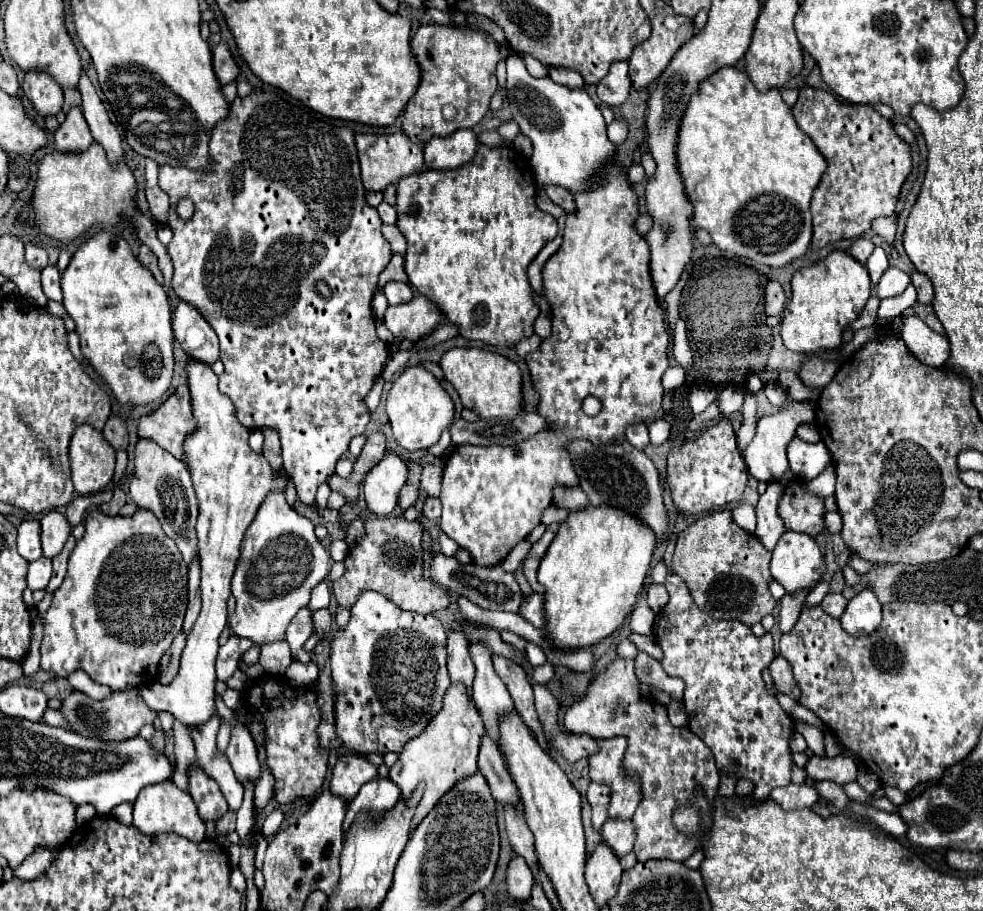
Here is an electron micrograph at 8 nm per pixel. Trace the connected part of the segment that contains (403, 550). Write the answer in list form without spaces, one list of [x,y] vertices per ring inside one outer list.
[[[401,517],[371,519],[365,523],[367,537],[357,543],[345,557],[347,573],[333,581],[333,593],[341,607],[351,609],[359,593],[373,589],[393,601],[399,609],[417,613],[435,613],[449,605],[449,593],[435,585],[431,579],[423,577],[423,529],[417,521],[405,521]]]

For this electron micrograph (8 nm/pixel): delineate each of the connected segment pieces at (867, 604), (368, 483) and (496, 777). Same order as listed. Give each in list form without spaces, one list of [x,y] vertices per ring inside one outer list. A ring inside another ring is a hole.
[[[867,587],[849,601],[841,617],[841,625],[853,637],[871,635],[877,625],[881,625],[881,603],[877,601],[873,589]]]
[[[387,451],[363,481],[363,497],[367,501],[367,509],[377,515],[393,513],[397,507],[397,493],[401,491],[401,485],[407,483],[407,477],[407,463],[397,453]]]
[[[487,735],[481,739],[481,747],[479,747],[479,771],[487,779],[487,785],[495,801],[511,803],[511,805],[519,801],[517,787],[509,777],[505,763],[501,763],[499,749],[491,749],[491,739],[487,739]]]

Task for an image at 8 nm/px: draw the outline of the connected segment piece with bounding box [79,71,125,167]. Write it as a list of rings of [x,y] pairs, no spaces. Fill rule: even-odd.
[[[85,71],[81,73],[79,91],[81,91],[81,97],[83,97],[81,109],[83,109],[83,115],[87,117],[87,125],[91,129],[91,135],[93,135],[95,143],[99,143],[105,149],[109,163],[113,167],[117,167],[119,163],[125,161],[125,151],[123,151],[121,135],[115,129],[115,125],[109,121],[109,115],[107,115],[101,99],[95,93],[95,87],[87,79]]]

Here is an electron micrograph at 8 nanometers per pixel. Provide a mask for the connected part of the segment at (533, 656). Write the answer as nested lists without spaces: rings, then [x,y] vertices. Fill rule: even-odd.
[[[526,641],[526,654],[529,662],[534,667],[544,664],[547,661],[542,649],[530,641]]]

